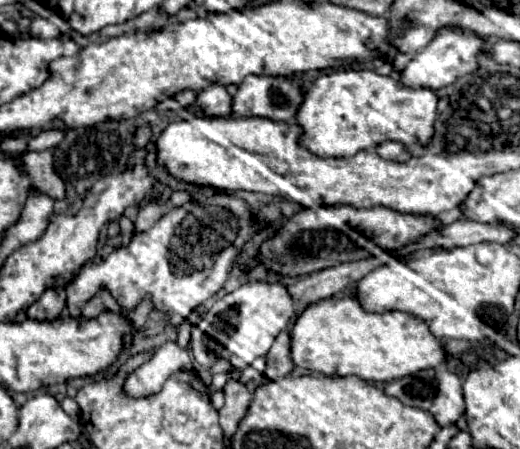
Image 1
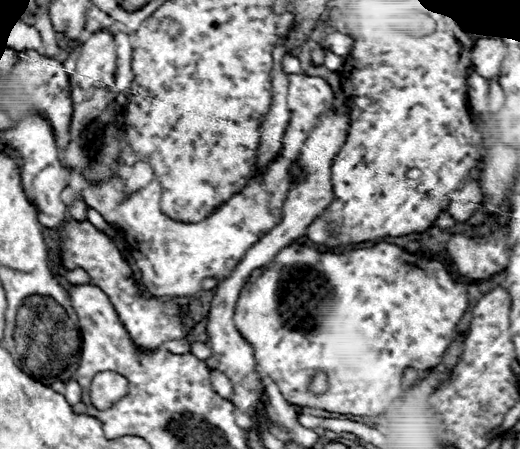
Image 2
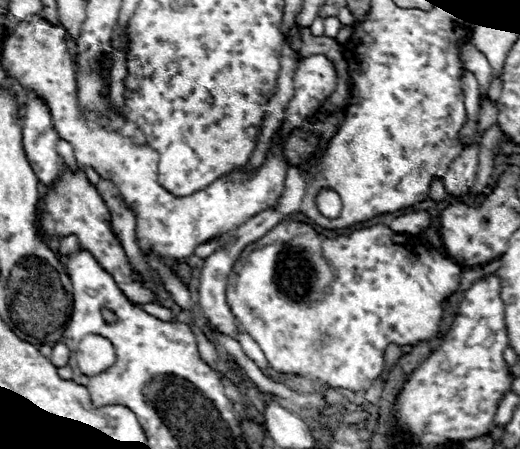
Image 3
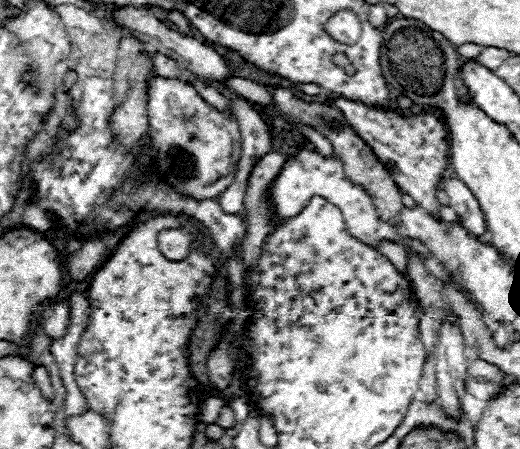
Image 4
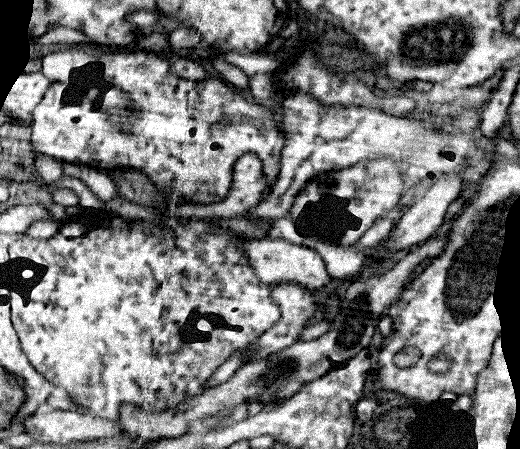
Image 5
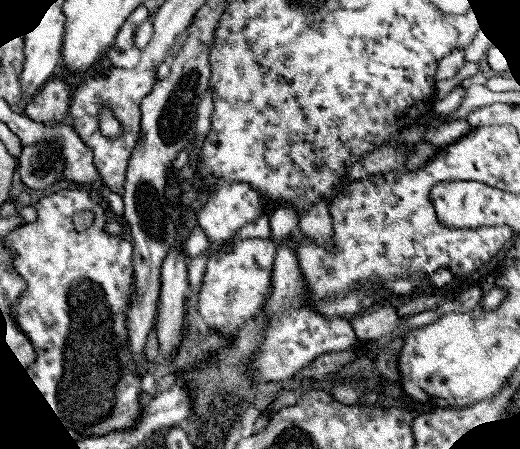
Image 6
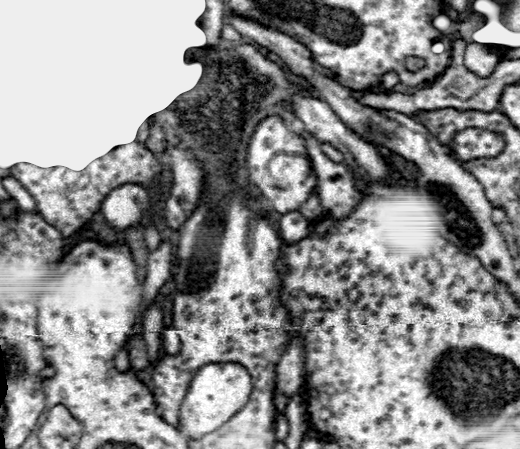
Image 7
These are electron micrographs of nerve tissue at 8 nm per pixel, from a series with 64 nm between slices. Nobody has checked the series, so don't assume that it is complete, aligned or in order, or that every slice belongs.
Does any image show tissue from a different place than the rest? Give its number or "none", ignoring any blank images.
1

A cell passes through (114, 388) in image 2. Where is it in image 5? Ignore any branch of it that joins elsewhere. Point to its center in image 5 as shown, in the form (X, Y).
(439, 364)

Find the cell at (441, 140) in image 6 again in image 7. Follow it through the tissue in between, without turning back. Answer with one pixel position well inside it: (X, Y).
(283, 428)

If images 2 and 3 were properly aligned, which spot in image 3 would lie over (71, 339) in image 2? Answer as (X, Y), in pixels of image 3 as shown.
(63, 303)

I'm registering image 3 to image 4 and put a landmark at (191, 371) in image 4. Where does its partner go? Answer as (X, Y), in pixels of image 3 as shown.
(350, 77)

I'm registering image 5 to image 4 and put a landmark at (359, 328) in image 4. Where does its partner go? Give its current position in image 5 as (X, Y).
(142, 339)

